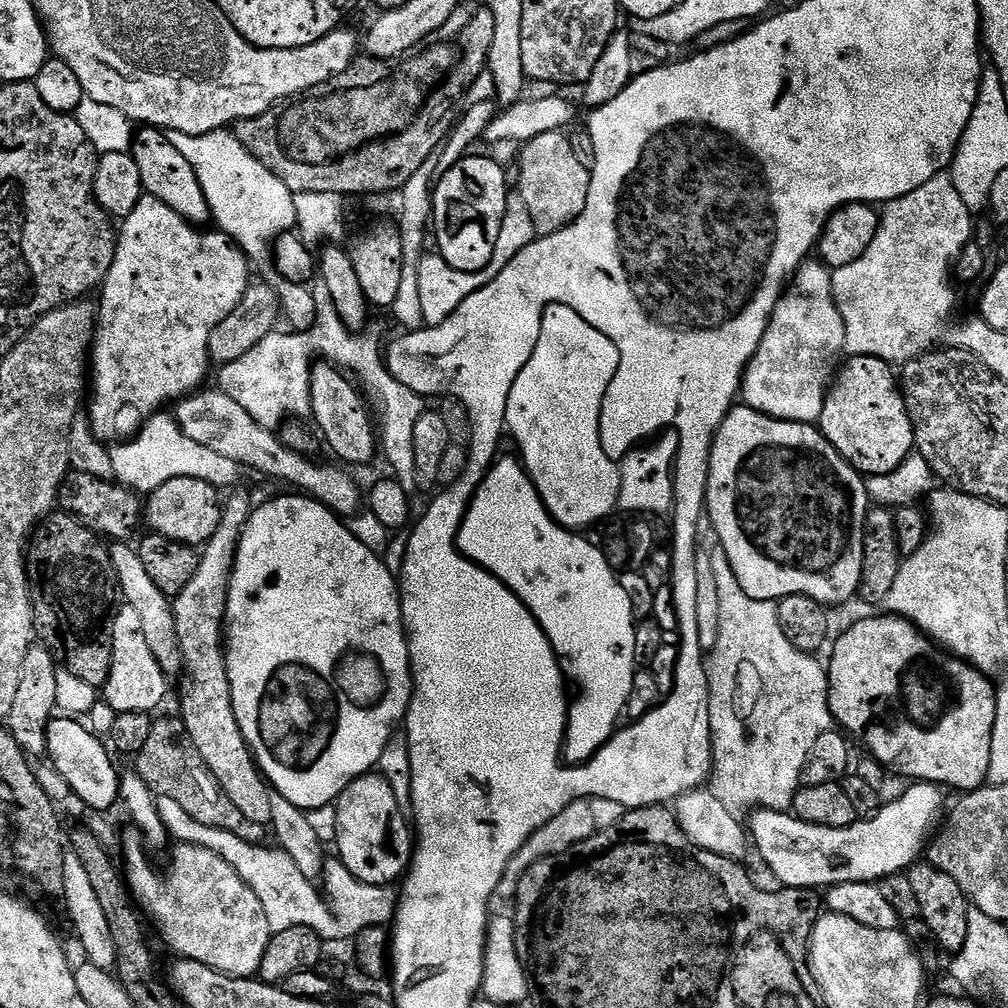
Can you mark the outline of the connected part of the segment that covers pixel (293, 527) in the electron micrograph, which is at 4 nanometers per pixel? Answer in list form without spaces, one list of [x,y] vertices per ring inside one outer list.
[[[292,494],[296,496],[280,496],[277,500],[272,500],[269,504],[264,504],[255,509],[252,517],[248,519],[248,524],[244,528],[243,534],[240,535],[240,545],[236,551],[236,565],[232,567],[232,581],[228,584],[228,605],[226,606],[226,614],[224,615],[224,624],[226,625],[226,659],[228,662],[228,677],[230,678],[230,690],[232,691],[232,701],[234,702],[234,718],[238,718],[238,726],[242,730],[242,734],[246,738],[249,750],[256,757],[256,765],[260,767],[260,771],[264,773],[264,779],[269,785],[284,798],[289,799],[294,806],[309,810],[318,807],[324,807],[327,804],[335,805],[340,796],[346,790],[346,786],[350,786],[350,782],[354,782],[360,776],[369,775],[379,765],[382,758],[382,750],[386,750],[386,742],[390,742],[390,738],[397,731],[396,728],[401,727],[402,721],[408,714],[408,703],[412,701],[412,689],[414,681],[412,678],[412,661],[408,658],[408,633],[404,631],[404,615],[402,614],[402,606],[400,605],[400,585],[397,577],[385,566],[383,559],[379,555],[375,556],[350,529],[347,528],[345,521],[341,519],[332,509],[320,503],[318,500],[312,499],[307,494]]]

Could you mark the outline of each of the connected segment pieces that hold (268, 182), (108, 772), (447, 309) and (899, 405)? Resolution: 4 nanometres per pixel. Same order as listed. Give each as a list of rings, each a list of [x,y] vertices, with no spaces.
[[[221,130],[195,136],[168,132],[170,142],[194,166],[198,182],[206,194],[212,220],[219,231],[225,232],[239,246],[253,269],[261,272],[263,283],[269,284],[280,298],[283,319],[293,332],[308,332],[316,325],[315,298],[306,284],[295,284],[277,271],[274,245],[283,232],[293,231],[296,225],[294,194],[258,160],[237,138],[235,131]]]
[[[76,718],[52,719],[48,723],[46,756],[52,767],[58,770],[58,774],[62,774],[72,792],[78,794],[78,798],[82,798],[84,805],[93,813],[104,814],[108,812],[107,808],[114,807],[120,800],[121,773],[116,772],[116,764],[112,761],[113,753],[108,753],[103,742],[80,723],[81,721]]]
[[[512,194],[508,197],[508,209],[504,215],[502,234],[498,246],[494,250],[494,258],[490,258],[490,262],[483,270],[480,272],[454,270],[454,266],[450,266],[439,254],[421,256],[418,266],[418,287],[422,293],[422,312],[425,325],[433,328],[446,322],[446,318],[450,318],[450,314],[454,314],[454,310],[458,310],[458,306],[462,306],[462,302],[466,302],[466,298],[470,298],[470,294],[482,290],[482,286],[486,286],[495,276],[502,274],[506,265],[537,239],[538,233],[534,226],[534,218],[530,218],[530,210],[526,208],[526,202],[520,195]]]
[[[854,356],[847,362],[829,387],[818,427],[857,472],[865,477],[888,474],[902,466],[916,447],[912,420],[904,405],[897,373],[893,365],[873,356]]]

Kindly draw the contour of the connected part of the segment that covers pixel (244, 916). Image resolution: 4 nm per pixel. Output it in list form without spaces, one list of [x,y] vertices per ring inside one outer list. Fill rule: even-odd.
[[[135,826],[129,829],[122,836],[123,878],[135,903],[156,919],[175,955],[202,962],[227,976],[255,977],[273,934],[266,910],[262,910],[262,902],[258,902],[258,894],[244,884],[244,879],[226,858],[193,844],[177,843],[176,849],[171,849],[172,873],[163,876],[148,857],[150,852],[140,829]]]

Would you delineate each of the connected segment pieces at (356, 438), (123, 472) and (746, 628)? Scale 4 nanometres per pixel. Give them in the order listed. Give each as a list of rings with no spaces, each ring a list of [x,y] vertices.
[[[316,362],[312,366],[310,390],[311,419],[316,427],[322,430],[325,445],[337,456],[333,457],[348,466],[370,463],[376,456],[376,448],[378,452],[378,436],[377,433],[376,436],[372,433],[372,416],[364,405],[365,397],[361,389],[337,365],[331,362]]]
[[[161,410],[150,417],[131,440],[111,445],[110,458],[114,462],[115,479],[137,494],[152,492],[162,486],[162,482],[170,482],[170,478],[202,478],[218,490],[231,489],[242,473],[241,465],[210,450],[210,446],[202,446],[202,442],[194,442],[194,438],[180,428],[175,415],[168,413],[167,416],[166,413]]]
[[[717,546],[714,550],[714,579],[718,581],[718,594],[722,598],[722,626],[718,630],[718,642],[706,660],[708,670],[708,689],[710,690],[710,730],[712,731],[712,767],[714,769],[710,784],[717,798],[727,804],[732,810],[748,808],[759,810],[769,808],[775,812],[791,809],[796,793],[802,787],[806,758],[810,758],[810,750],[814,742],[830,728],[830,713],[828,710],[828,674],[823,663],[816,661],[815,655],[798,650],[786,638],[782,626],[778,622],[778,607],[770,600],[755,600],[738,586],[738,578],[734,578],[734,570],[730,566],[730,558],[726,558],[726,550]]]

